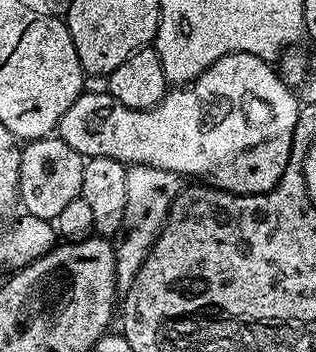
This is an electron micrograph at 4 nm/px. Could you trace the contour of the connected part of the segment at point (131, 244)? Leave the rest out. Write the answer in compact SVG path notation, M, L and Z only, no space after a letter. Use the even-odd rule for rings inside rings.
M136 164L126 169L126 203L124 205L124 222L114 244L114 287L125 290L132 286L135 274L144 264L144 258L156 242L166 215L180 191L180 177L175 172L165 172L159 168L151 168L148 164Z

